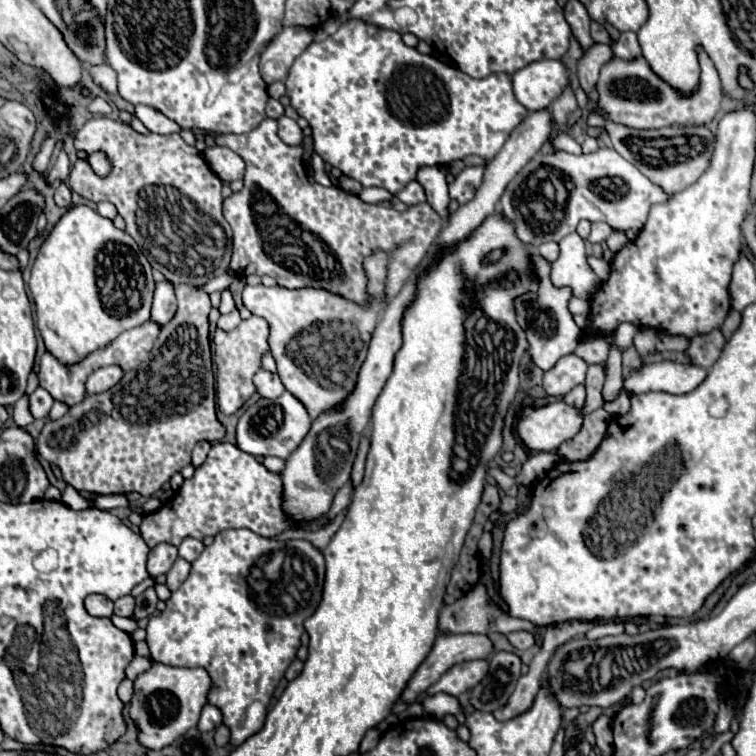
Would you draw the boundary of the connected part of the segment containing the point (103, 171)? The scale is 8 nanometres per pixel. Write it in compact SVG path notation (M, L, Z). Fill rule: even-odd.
M93 152L89 158L89 164L91 164L93 172L101 178L105 178L111 172L111 160L107 160L105 152Z

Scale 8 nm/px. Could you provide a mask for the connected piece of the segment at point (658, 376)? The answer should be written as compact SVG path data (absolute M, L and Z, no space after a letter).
M673 360L643 364L633 370L625 380L623 388L627 396L637 396L645 392L669 392L687 394L695 390L707 376L707 370L695 364L681 364Z

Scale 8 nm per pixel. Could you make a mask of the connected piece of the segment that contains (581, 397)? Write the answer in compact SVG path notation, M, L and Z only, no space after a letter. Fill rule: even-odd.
M583 384L575 386L569 394L565 394L563 400L565 400L567 404L571 404L571 406L581 406L581 404L585 402L585 386L583 386Z

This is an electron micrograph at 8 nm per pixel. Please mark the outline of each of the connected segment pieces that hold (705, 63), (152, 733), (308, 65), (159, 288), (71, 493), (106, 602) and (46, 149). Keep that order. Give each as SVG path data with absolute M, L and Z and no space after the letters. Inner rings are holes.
M697 48L697 58L701 66L699 76L699 88L691 94L683 94L669 86L663 78L659 78L647 60L643 56L635 60L619 60L613 56L599 74L597 80L597 98L587 100L587 114L601 114L609 122L623 124L627 128L635 130L655 130L663 126L705 126L709 124L715 114L723 108L723 86L717 76L717 70L711 62L711 58L703 52L703 48Z
M153 662L147 672L133 680L129 718L137 724L137 742L147 750L159 750L173 744L183 732L197 726L199 712L207 704L209 688L211 680L203 668L175 668Z
M345 20L335 34L323 42L309 44L293 62L285 86L291 106L313 128L315 152L363 188L377 186L391 194L415 180L419 166L445 166L469 154L495 158L513 128L529 114L515 100L507 74L497 72L487 78L471 78L459 68L405 46L399 32L361 20Z
M163 280L155 286L155 296L153 296L153 308L151 308L151 320L157 324L167 324L175 316L177 300L173 294L173 284L169 280Z
M70 485L66 486L61 501L69 508L76 511L84 510L93 506L93 501L85 500L85 498L83 498L80 493Z
M89 594L85 598L85 608L91 616L111 618L111 614L113 614L113 602L107 596L101 596L101 594Z
M47 134L45 140L43 140L43 144L41 144L41 150L39 150L39 152L35 154L35 158L33 158L33 170L35 170L35 172L41 172L41 174L43 174L43 172L47 170L53 148L55 148L55 138Z

